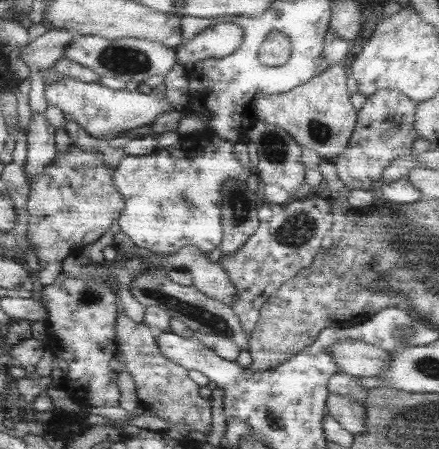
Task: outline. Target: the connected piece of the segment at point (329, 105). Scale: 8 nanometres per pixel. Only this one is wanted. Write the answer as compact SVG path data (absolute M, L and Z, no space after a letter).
M348 59L327 67L319 75L287 93L268 95L252 101L250 117L285 130L297 145L315 151L320 159L337 157L348 146L358 116L358 110L350 100L351 93L347 90L347 62Z

